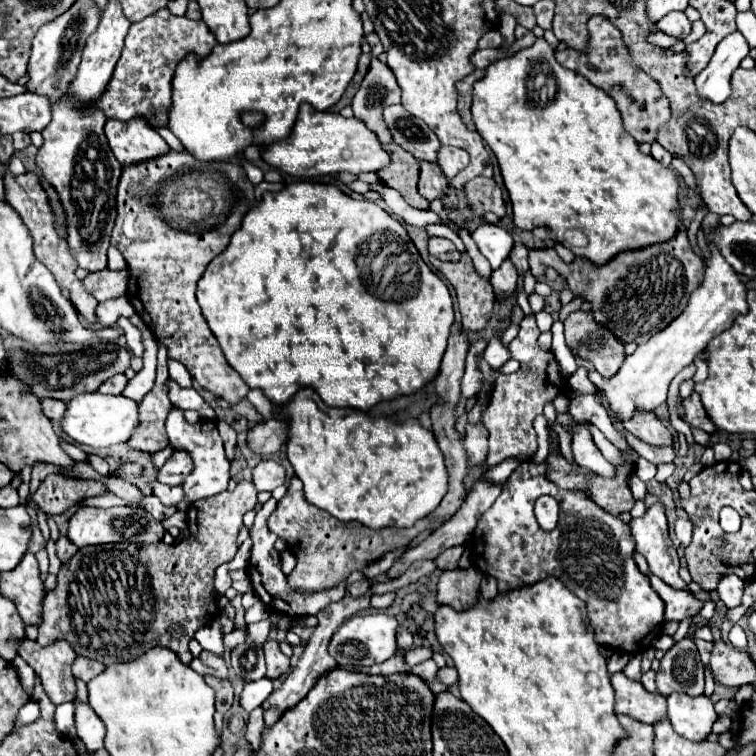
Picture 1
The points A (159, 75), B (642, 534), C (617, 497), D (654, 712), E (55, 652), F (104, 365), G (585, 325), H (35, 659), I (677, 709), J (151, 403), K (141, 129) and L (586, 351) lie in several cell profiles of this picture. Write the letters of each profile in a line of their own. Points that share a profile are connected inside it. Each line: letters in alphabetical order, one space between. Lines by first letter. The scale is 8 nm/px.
A
B
C
D
E H
F
G L
I
J
K

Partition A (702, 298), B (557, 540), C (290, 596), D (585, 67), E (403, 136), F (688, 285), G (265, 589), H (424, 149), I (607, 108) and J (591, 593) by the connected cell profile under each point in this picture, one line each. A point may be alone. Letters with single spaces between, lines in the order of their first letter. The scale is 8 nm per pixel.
A
B J
C G
D
E H
F
I

